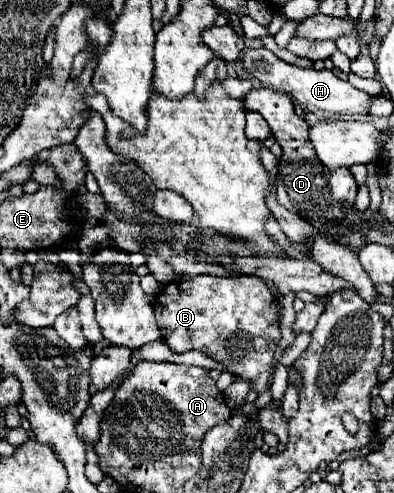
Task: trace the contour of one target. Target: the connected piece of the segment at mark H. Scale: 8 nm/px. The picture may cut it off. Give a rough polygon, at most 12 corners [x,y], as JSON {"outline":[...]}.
{"outline":[[244,49],[262,85],[306,111],[338,119],[368,115],[372,95],[328,69],[302,69],[272,51]]}

